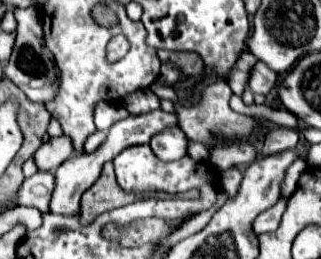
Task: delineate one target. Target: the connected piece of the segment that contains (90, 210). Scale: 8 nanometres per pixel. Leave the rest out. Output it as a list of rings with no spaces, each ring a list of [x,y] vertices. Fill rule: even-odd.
[[[107,162],[97,182],[81,198],[81,224],[89,226],[99,214],[130,204],[138,198],[137,195],[119,190],[113,172],[113,162]]]

